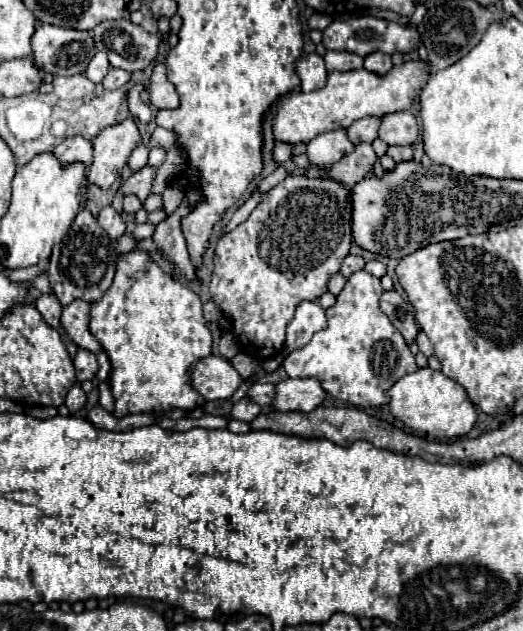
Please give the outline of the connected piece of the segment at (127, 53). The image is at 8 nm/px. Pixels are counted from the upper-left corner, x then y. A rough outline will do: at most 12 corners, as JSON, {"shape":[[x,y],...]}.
{"shape":[[130,19],[92,29],[96,51],[130,73],[152,65],[160,45]]}

